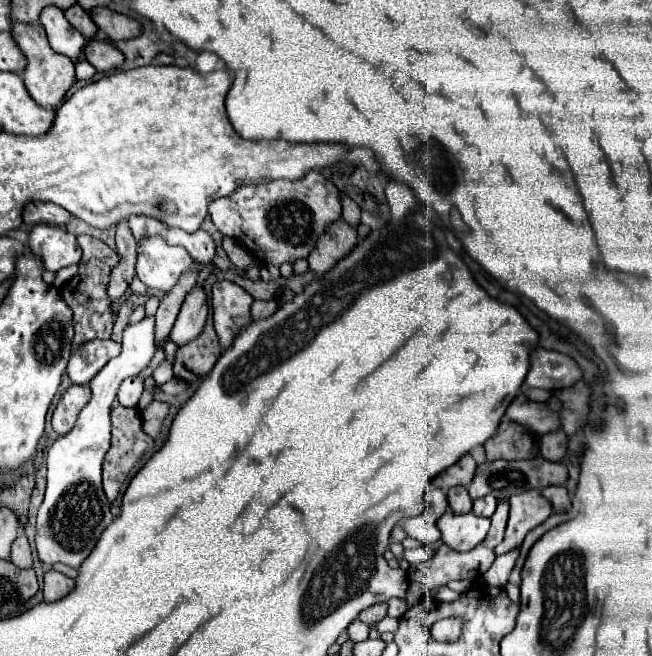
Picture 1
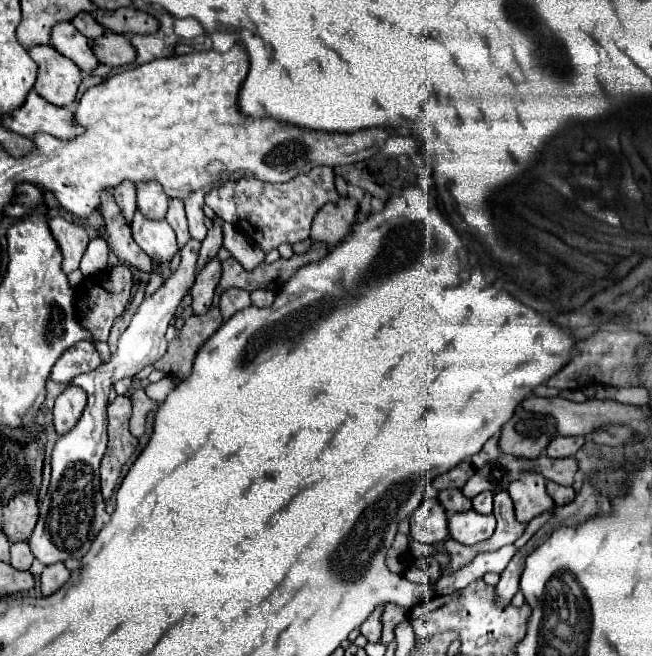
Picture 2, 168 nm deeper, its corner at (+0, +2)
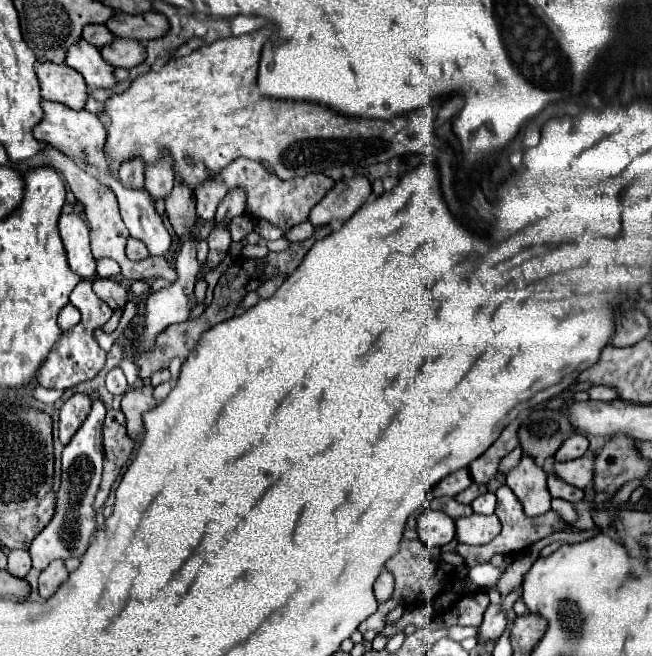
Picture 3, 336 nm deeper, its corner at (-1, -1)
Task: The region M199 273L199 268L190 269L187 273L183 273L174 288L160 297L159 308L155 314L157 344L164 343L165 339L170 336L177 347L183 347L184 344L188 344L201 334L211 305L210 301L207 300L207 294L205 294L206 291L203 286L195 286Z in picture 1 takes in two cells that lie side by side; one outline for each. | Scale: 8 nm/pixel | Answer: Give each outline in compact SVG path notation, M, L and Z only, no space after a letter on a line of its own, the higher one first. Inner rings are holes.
M199 268L190 269L187 273L183 273L174 288L160 297L159 308L155 314L157 344L164 343L165 339L170 336L183 301L187 297L187 293L197 284L199 273Z
M195 286L187 293L170 332L170 339L177 347L183 347L201 334L211 306L205 293L203 286Z

